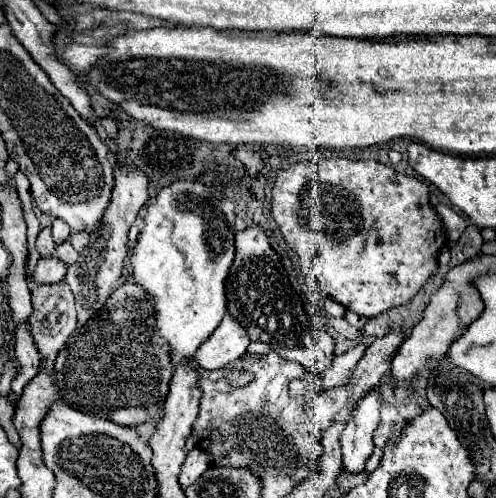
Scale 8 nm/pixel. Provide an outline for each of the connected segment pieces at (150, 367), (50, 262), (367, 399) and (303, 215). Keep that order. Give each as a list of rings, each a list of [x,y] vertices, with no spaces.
[[[132,278],[112,292],[88,324],[76,328],[58,352],[54,370],[62,400],[84,414],[102,416],[120,426],[162,418],[174,362],[170,344],[156,334],[154,304]]]
[[[42,256],[34,270],[34,282],[36,284],[54,284],[64,280],[66,276],[66,264],[60,262],[56,256]]]
[[[378,384],[358,402],[340,434],[342,462],[348,472],[364,472],[364,464],[374,450],[372,436],[380,422],[380,406],[382,394]]]
[[[330,158],[318,164],[294,164],[294,170],[280,170],[272,190],[272,216],[298,254],[302,268],[312,268],[320,290],[346,310],[374,318],[384,310],[410,302],[438,268],[438,252],[446,244],[442,222],[430,204],[428,186],[408,174],[398,174],[376,160]]]

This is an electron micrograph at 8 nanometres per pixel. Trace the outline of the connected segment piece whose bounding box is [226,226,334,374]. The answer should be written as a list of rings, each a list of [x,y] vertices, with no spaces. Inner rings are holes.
[[[250,226],[236,234],[236,258],[226,278],[226,302],[226,312],[244,326],[252,342],[268,344],[282,358],[300,362],[310,372],[316,370],[314,374],[324,372],[332,362],[334,338],[324,330],[320,330],[318,338],[316,330],[310,328],[304,304],[292,290],[282,260],[270,246],[262,226]]]

